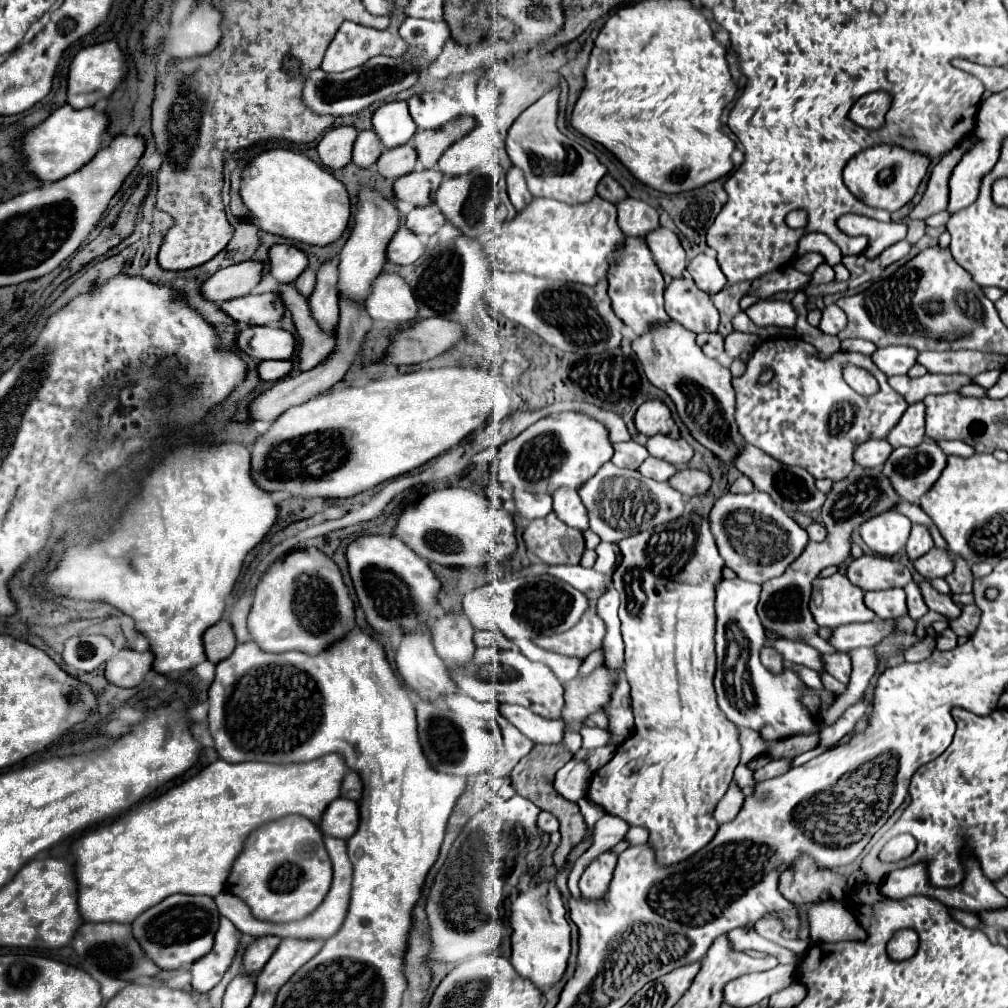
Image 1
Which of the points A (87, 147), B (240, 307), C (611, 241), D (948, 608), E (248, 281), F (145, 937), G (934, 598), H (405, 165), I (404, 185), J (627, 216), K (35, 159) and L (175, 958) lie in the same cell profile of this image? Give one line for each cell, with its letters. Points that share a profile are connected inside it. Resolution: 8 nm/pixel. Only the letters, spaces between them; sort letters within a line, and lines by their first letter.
A K
B
C
D G
E
F L
H
I
J

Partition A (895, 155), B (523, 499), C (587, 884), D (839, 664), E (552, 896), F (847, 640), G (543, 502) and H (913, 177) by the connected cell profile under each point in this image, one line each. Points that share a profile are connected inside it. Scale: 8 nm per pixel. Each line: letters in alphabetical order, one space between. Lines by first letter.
A H
B G
C
D
E
F

